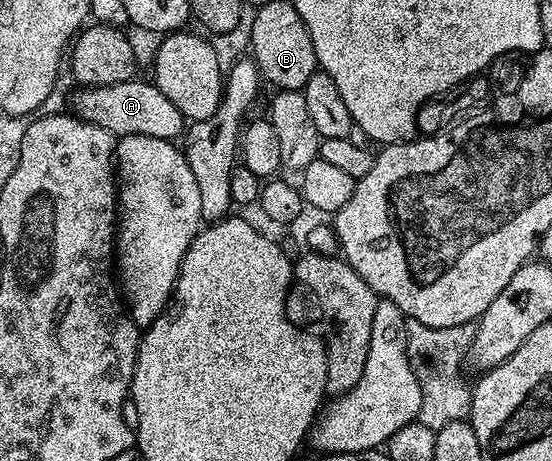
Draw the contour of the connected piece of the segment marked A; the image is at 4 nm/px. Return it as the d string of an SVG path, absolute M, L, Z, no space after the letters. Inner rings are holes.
M131 80L111 86L83 86L75 89L73 113L85 122L104 128L109 134L135 134L149 138L177 139L183 133L184 119L180 108L160 92L153 81ZM183 125L183 126L182 126Z

